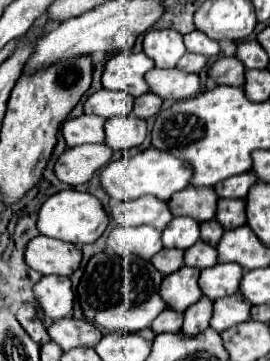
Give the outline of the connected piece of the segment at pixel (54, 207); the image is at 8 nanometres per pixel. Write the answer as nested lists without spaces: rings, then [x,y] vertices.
[[[62,190],[58,194],[52,194],[38,212],[38,232],[42,236],[58,238],[64,242],[70,242],[74,246],[84,246],[96,242],[102,232],[108,226],[108,216],[100,204],[100,200],[88,192],[78,192],[78,190]]]

